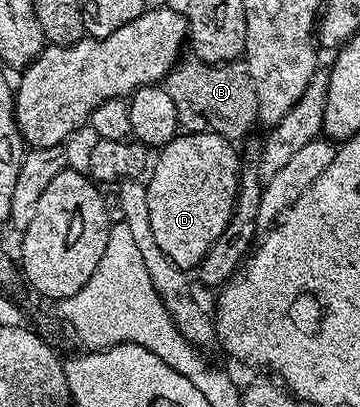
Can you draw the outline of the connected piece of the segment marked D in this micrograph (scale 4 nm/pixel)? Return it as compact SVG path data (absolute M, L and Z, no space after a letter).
M180 133L167 146L158 151L159 159L154 159L149 170L145 185L149 196L149 224L153 228L153 237L157 240L157 248L173 260L185 272L194 271L217 236L225 232L235 211L239 197L239 172L241 161L235 155L235 150L228 139L216 134Z

